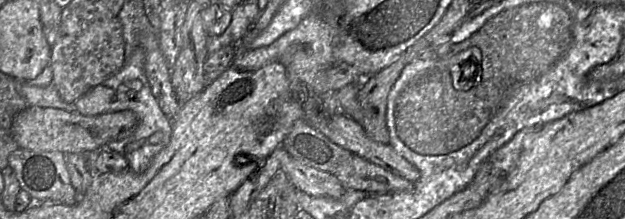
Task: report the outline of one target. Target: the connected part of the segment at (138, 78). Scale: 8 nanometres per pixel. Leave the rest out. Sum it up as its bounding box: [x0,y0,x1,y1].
[102,47,174,172]

